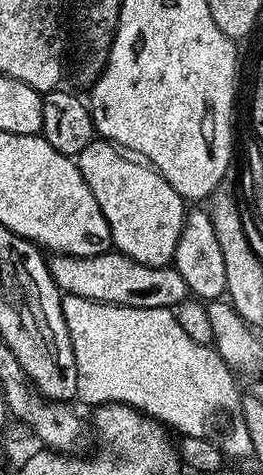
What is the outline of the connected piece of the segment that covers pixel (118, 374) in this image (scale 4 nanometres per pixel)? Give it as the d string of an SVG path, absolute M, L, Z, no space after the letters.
M64 295L60 304L74 349L78 373L76 399L89 403L89 408L95 409L103 403L121 403L136 411L143 411L173 432L180 431L181 436L193 435L198 438L209 434L208 426L215 415L223 411L235 412L239 408L242 391L237 376L214 346L186 337L182 325L178 325L173 308L134 309L73 295Z

